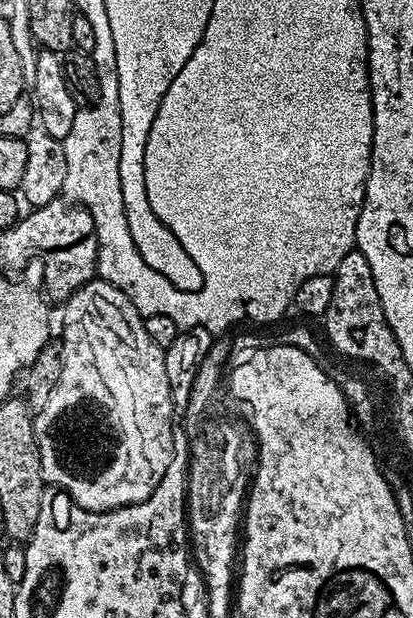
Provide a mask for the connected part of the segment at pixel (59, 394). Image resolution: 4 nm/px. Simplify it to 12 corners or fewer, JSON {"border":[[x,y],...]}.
{"border":[[108,281],[63,309],[41,471],[107,513],[173,455],[164,350]]}

